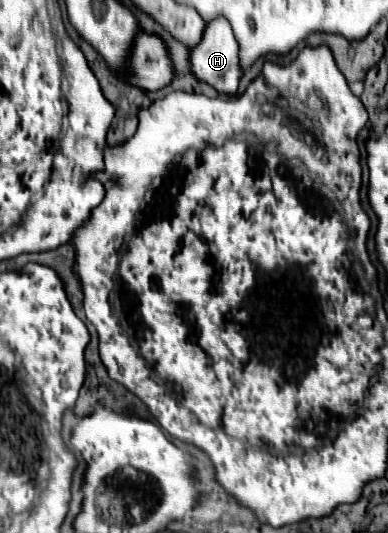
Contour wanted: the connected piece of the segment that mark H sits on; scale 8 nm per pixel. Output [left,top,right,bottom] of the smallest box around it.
[191,16,241,94]

